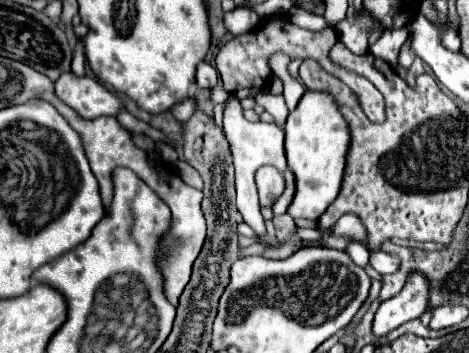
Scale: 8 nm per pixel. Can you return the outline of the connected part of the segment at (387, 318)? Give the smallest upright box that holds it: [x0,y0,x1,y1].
[372,272,430,337]

